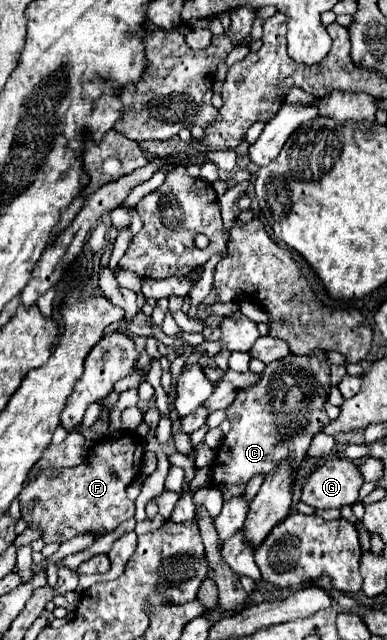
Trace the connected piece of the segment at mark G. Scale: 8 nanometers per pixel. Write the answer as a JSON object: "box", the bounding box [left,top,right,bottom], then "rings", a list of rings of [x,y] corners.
{"box":[301,458,363,508],"rings":[[[333,458],[309,476],[301,500],[313,508],[353,506],[359,498],[361,486],[363,476],[359,466],[345,458]]]}

